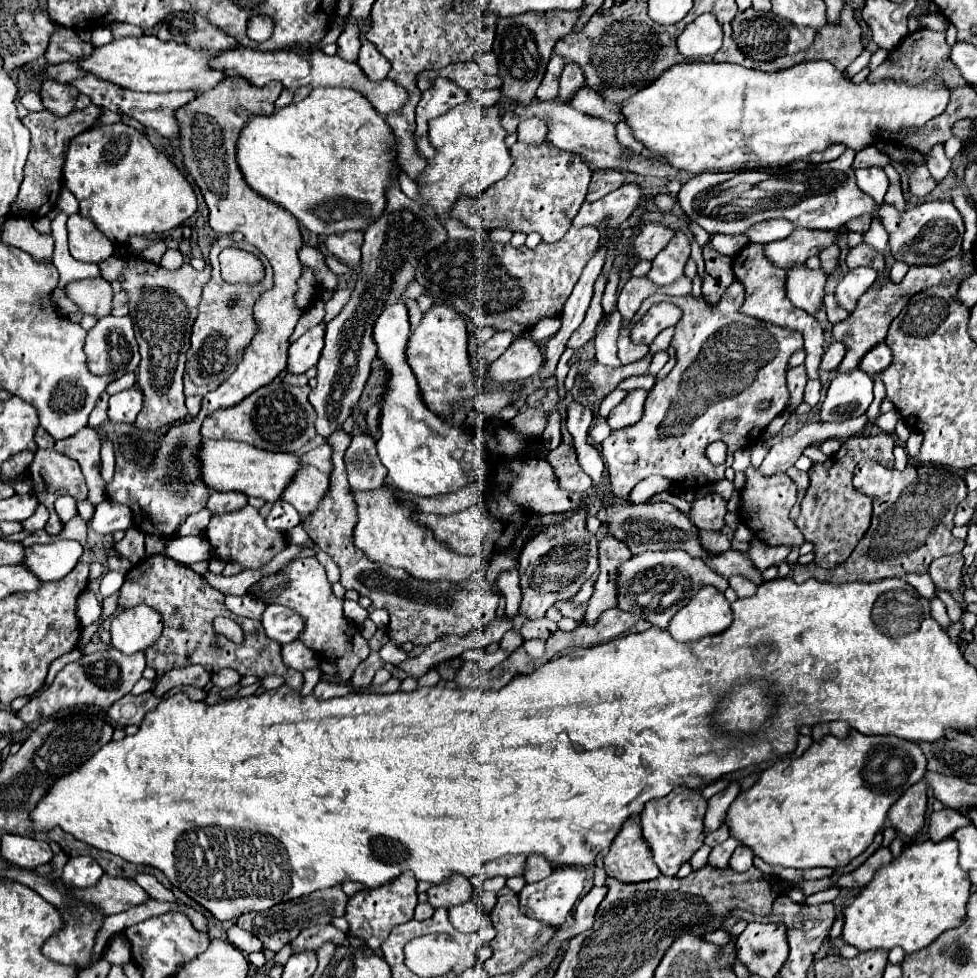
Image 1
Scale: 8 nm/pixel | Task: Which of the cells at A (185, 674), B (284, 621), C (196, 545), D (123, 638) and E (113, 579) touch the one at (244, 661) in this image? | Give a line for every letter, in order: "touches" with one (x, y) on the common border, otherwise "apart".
A: touches (185, 666)
B: touches (267, 634)
C: touches (175, 560)
D: touches (158, 616)
E: touches (122, 583)

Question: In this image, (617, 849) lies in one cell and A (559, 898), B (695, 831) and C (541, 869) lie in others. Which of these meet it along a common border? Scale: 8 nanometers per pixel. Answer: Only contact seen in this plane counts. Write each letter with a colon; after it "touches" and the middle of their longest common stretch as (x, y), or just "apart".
A: apart
B: touches (649, 849)
C: apart

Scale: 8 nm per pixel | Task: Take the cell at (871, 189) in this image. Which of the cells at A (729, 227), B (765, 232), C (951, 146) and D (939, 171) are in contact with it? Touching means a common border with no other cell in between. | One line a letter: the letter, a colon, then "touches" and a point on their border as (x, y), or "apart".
A: touches (862, 191)
B: apart
C: apart
D: apart

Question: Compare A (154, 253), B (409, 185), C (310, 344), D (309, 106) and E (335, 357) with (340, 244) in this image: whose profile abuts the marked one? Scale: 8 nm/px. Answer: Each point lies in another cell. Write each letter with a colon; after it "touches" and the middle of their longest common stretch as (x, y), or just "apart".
A: apart
B: apart
C: apart
D: touches (343, 231)
E: touches (360, 248)

